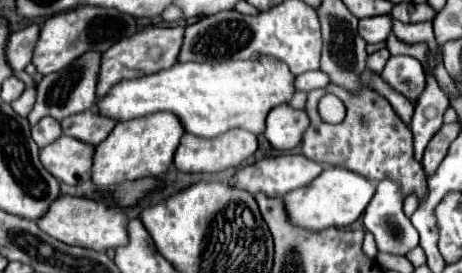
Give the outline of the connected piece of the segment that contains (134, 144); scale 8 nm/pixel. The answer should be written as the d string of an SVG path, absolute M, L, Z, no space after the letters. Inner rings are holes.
M155 113L143 119L131 119L117 123L109 137L95 147L91 181L103 189L115 189L123 181L135 181L143 177L159 177L173 163L173 153L183 135L181 121L171 113Z

